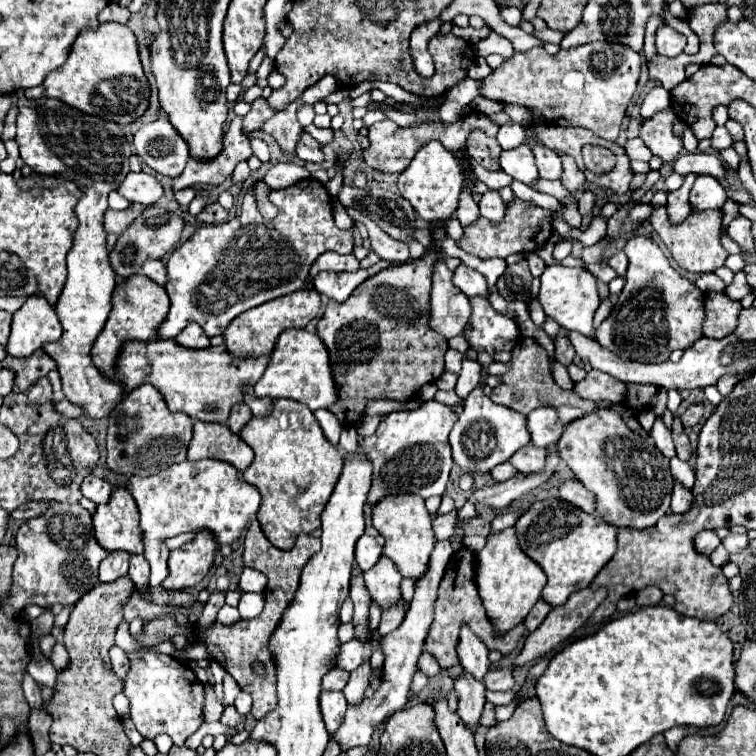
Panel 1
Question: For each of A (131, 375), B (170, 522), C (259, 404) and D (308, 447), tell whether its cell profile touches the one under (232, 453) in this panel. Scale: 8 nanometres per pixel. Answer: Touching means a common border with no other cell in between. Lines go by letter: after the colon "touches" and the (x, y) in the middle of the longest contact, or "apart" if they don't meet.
A: touches (209, 421)
B: touches (216, 459)
C: apart
D: touches (250, 447)

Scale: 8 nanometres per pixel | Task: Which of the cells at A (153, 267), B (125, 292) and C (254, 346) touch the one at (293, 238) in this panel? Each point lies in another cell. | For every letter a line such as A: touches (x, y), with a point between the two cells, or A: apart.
A: touches (167, 275)
B: touches (166, 314)
C: touches (260, 305)

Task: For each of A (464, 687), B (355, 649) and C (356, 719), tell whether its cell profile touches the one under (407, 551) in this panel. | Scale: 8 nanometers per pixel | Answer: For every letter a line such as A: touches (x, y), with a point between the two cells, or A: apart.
A: apart
B: apart
C: touches (428, 562)

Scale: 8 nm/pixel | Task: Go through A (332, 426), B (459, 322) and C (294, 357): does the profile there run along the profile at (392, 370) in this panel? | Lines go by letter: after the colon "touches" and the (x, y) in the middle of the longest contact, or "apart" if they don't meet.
A: touches (336, 417)
B: touches (429, 303)
C: touches (330, 367)

